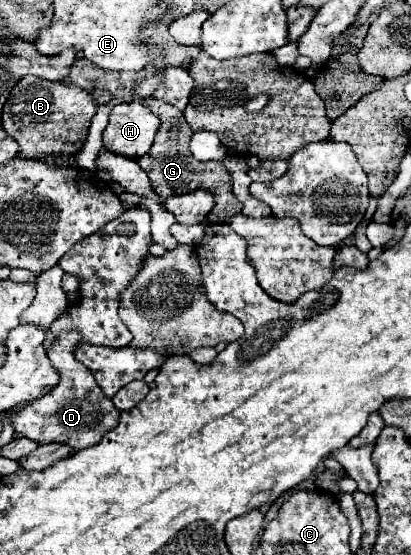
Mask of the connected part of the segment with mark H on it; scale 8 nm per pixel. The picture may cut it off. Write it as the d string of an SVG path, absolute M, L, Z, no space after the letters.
M141 101L115 105L103 131L103 147L111 153L139 159L151 149L159 125L159 117Z

